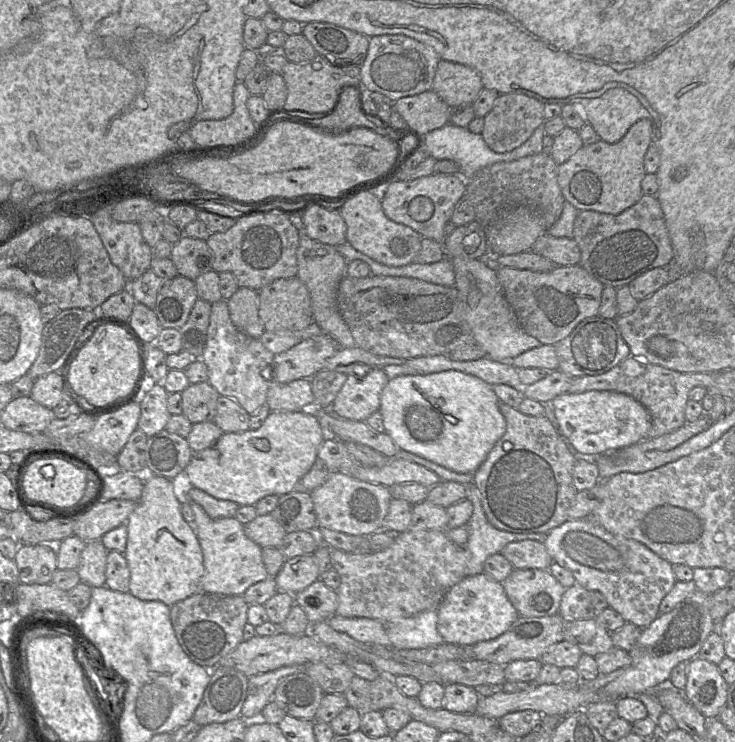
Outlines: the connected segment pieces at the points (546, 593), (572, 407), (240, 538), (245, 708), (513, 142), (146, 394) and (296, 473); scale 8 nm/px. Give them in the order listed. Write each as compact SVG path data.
M514 569L501 584L522 617L558 614L566 590L547 569Z
M588 391L565 393L556 397L551 405L560 434L580 457L594 458L635 445L646 439L651 428L651 415L634 398L614 391Z
M187 497L195 516L194 528L203 553L204 574L200 591L219 595L243 595L253 584L269 577L262 560L262 548L248 538L236 518L210 518L204 509Z
M302 665L283 666L276 670L250 676L248 679L247 697L242 706L241 717L246 721L260 719L263 708L272 701L273 694L279 682L302 671Z
M522 93L500 94L492 110L484 117L481 135L487 146L496 153L510 152L520 147L537 127L545 123L544 105Z
M147 375L143 393L137 402L141 409L138 428L148 437L162 431L171 416L167 408L168 394L162 383L149 383Z
M313 410L271 411L260 428L256 430L247 430L244 432L223 433L213 445L202 451L193 453L188 465L184 469L184 483L187 485L187 487L195 487L201 489L216 499L233 501L239 506L255 505L260 499L264 498L265 496L281 496L295 490L299 480L306 473L308 473L316 463L318 463L317 453L326 437L327 434L321 427L318 417Z

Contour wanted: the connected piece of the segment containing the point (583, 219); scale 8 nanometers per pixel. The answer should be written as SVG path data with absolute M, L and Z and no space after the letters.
M642 195L640 200L620 214L593 210L578 213L573 239L580 248L579 265L604 286L627 286L638 276L673 262L674 253L664 213L656 196Z

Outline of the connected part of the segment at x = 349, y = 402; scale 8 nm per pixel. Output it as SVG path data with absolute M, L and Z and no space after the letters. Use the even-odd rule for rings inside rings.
M374 368L364 377L348 376L332 403L331 412L340 418L366 421L379 411L381 393L388 381L382 368Z

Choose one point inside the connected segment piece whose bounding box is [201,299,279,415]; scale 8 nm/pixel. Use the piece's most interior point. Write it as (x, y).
(240, 367)

